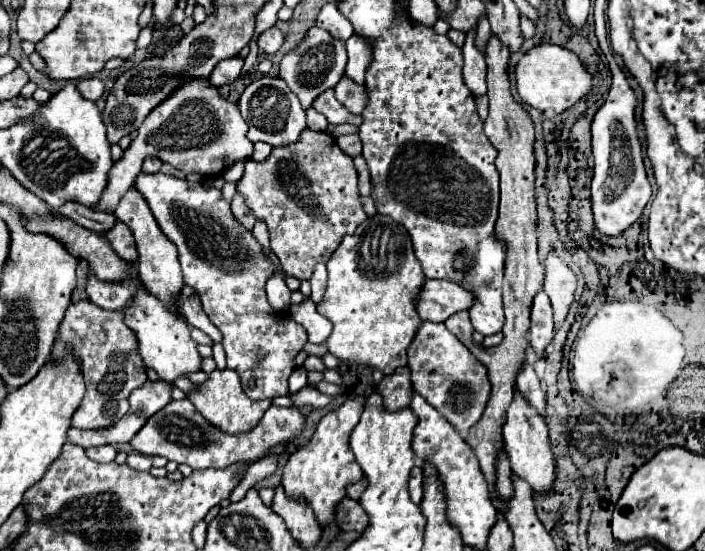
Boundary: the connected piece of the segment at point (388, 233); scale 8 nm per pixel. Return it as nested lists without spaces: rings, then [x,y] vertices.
[[[375,214],[373,218],[367,218],[363,224],[359,224],[355,234],[343,238],[339,248],[333,252],[333,256],[327,262],[327,272],[329,272],[327,290],[323,294],[323,300],[317,304],[317,312],[333,324],[333,332],[325,340],[329,354],[333,354],[339,362],[347,362],[347,364],[357,362],[381,370],[383,376],[389,376],[395,372],[395,368],[405,366],[407,348],[421,324],[413,300],[425,282],[421,264],[413,254],[413,246],[407,230],[401,224],[395,224],[391,216]]]

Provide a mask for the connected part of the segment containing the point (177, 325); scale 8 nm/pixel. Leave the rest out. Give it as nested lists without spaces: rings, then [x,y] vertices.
[[[143,286],[137,290],[127,308],[125,324],[135,332],[139,340],[139,354],[145,366],[153,368],[163,382],[173,384],[177,378],[187,378],[189,374],[201,370],[201,356],[197,352],[197,344],[189,336],[189,326],[173,312],[163,308],[163,304]]]

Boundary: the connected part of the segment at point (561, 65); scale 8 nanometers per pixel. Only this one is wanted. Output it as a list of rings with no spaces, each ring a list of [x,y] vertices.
[[[537,44],[515,66],[517,92],[521,100],[541,112],[563,112],[571,108],[579,98],[591,90],[591,76],[583,68],[581,60],[567,48],[555,44]]]

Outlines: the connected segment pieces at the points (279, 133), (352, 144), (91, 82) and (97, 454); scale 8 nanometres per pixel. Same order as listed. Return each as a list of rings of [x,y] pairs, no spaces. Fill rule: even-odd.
[[[261,76],[247,84],[239,98],[239,108],[243,120],[249,124],[247,138],[251,142],[269,142],[271,146],[285,146],[299,138],[305,128],[305,110],[299,104],[299,98],[287,88],[285,80],[279,76]]]
[[[355,134],[339,136],[339,138],[337,138],[337,144],[339,144],[339,148],[341,148],[343,152],[347,152],[351,158],[355,158],[355,156],[361,154],[361,140],[359,140],[359,136],[355,136]]]
[[[89,76],[89,78],[79,80],[79,82],[77,82],[77,88],[79,88],[79,92],[81,92],[87,100],[97,100],[97,98],[101,98],[101,94],[103,94],[103,82],[101,82],[99,78],[95,78],[95,76]]]
[[[105,444],[105,446],[87,448],[85,452],[87,452],[87,456],[89,456],[91,460],[95,460],[95,462],[113,462],[115,456],[117,456],[115,448],[113,448],[113,446],[107,446],[107,444]]]

